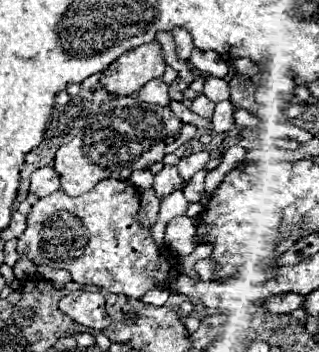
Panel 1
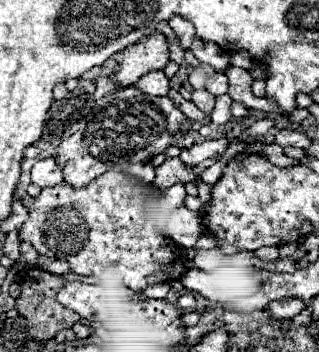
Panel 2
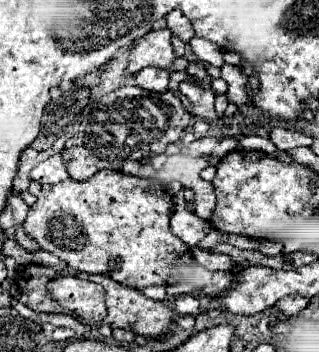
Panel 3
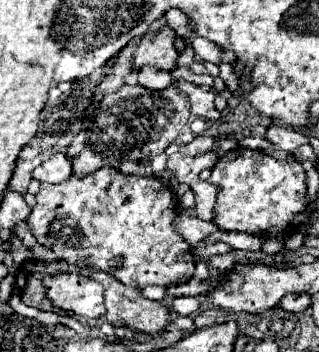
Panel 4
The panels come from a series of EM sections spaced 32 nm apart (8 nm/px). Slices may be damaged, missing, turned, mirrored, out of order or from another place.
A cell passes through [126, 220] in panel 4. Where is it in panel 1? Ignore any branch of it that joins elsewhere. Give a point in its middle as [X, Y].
[95, 237]

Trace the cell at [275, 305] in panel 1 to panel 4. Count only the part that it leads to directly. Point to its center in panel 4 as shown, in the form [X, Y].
[296, 303]

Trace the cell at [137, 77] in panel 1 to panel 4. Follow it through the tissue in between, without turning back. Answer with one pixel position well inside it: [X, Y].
[158, 49]

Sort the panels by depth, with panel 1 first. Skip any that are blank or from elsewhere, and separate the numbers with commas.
1, 2, 3, 4

